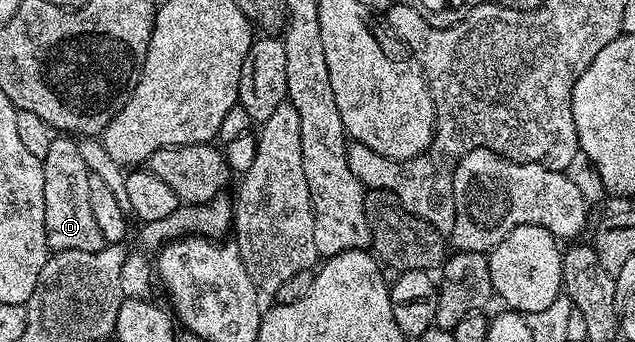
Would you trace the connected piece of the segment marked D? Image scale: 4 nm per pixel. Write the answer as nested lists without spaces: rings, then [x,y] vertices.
[[[57,135],[50,143],[50,151],[42,159],[46,183],[46,243],[52,253],[62,251],[90,251],[96,253],[106,242],[98,231],[93,210],[90,208],[89,174],[80,146],[71,136]]]

